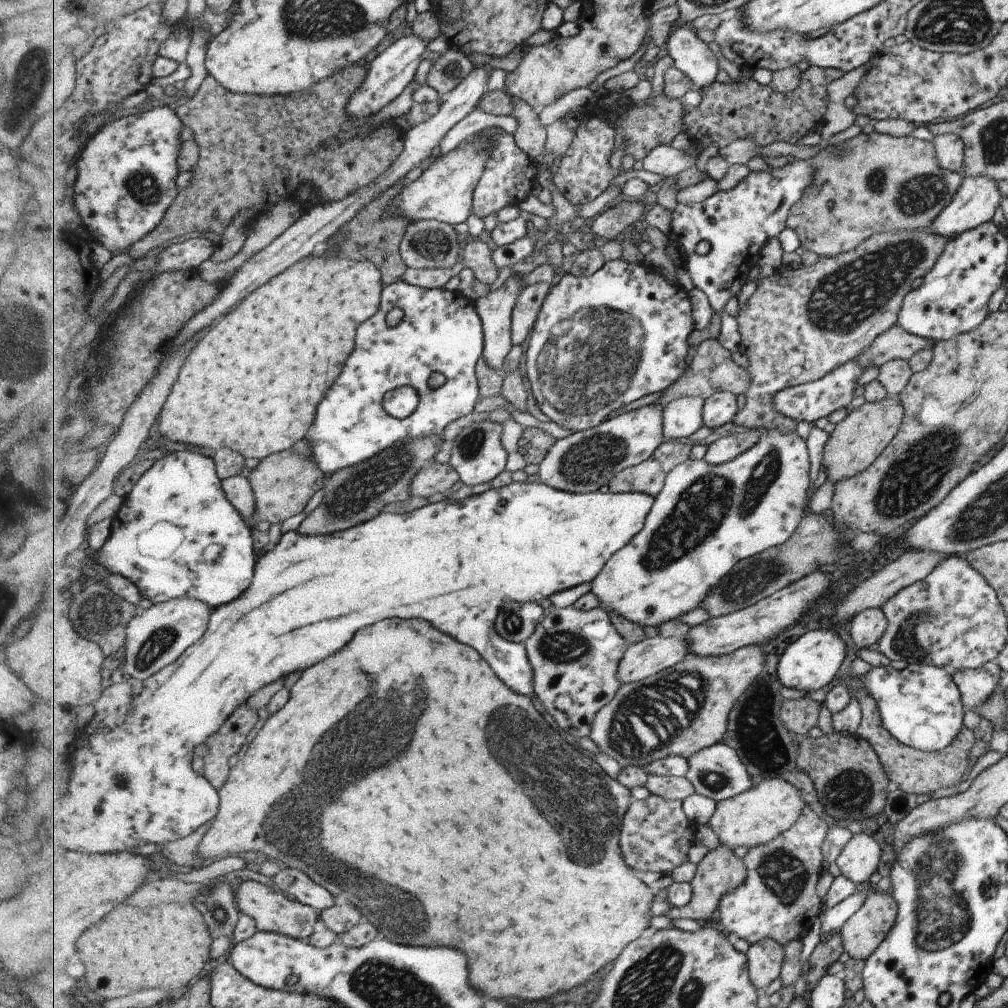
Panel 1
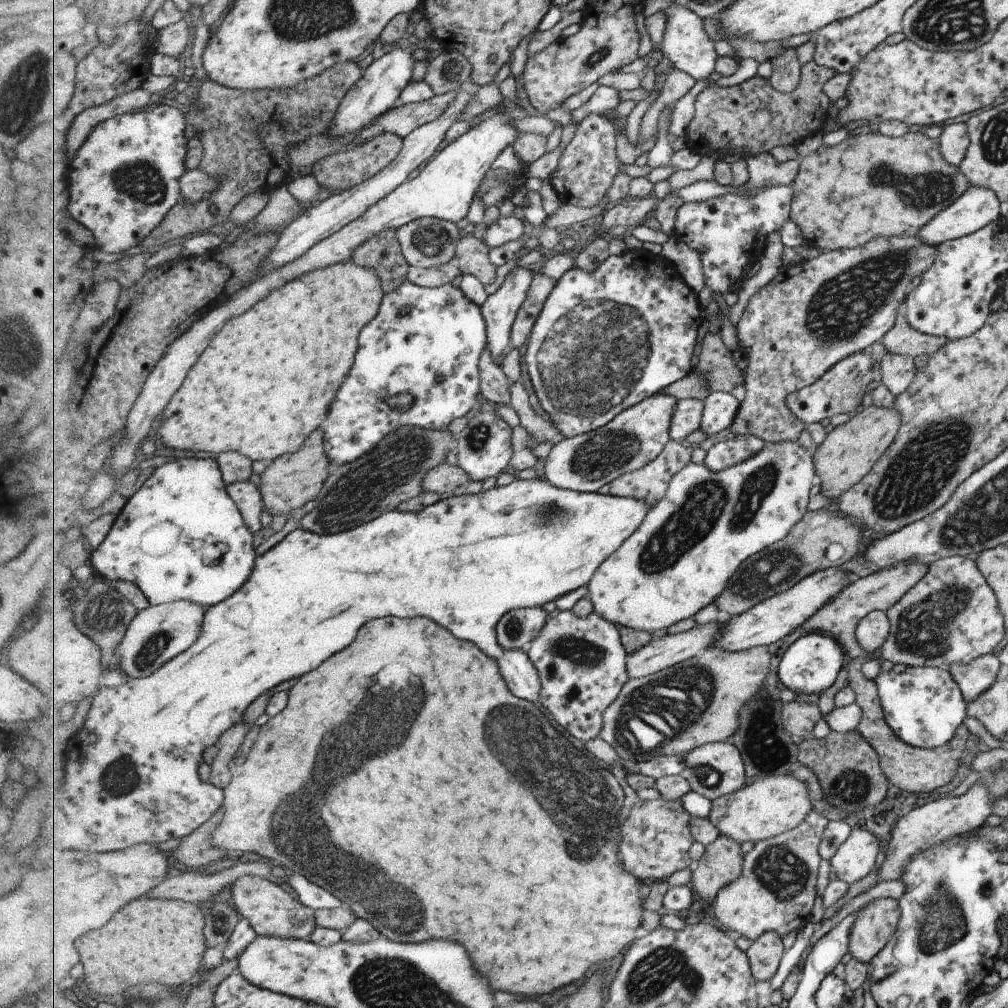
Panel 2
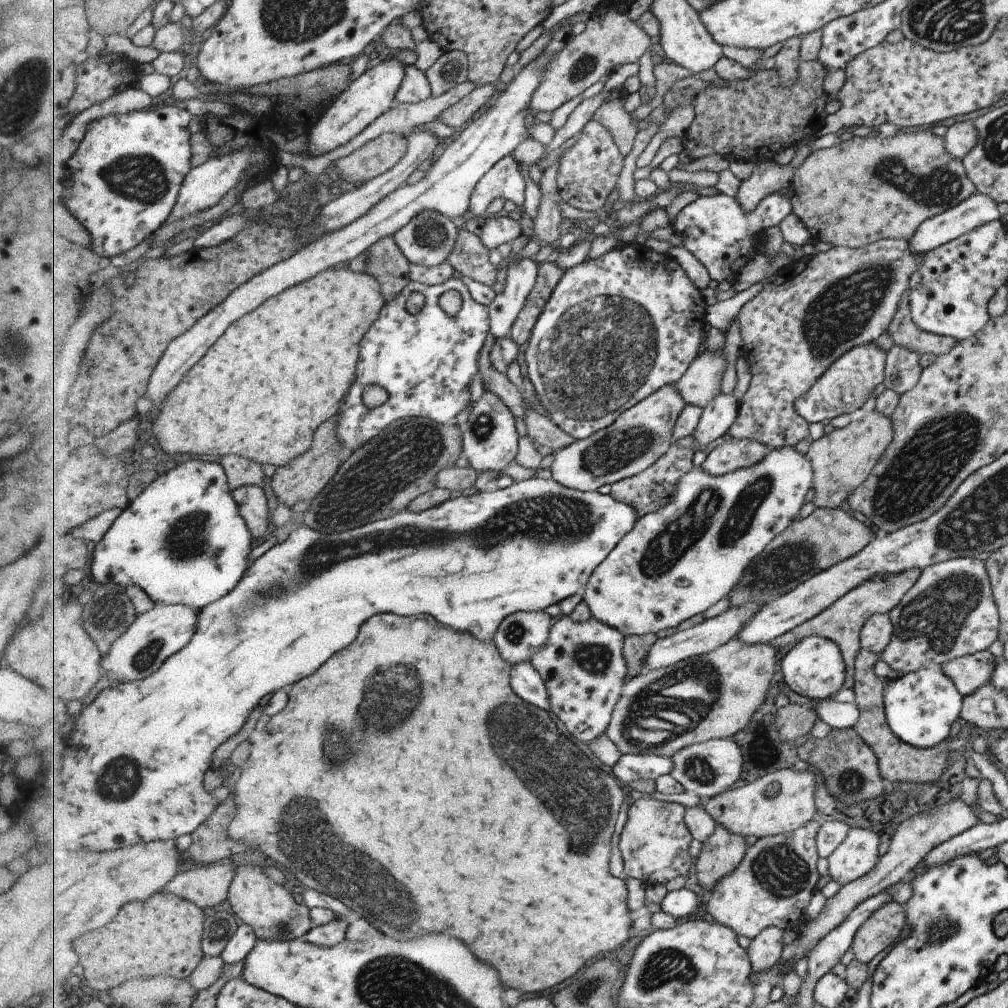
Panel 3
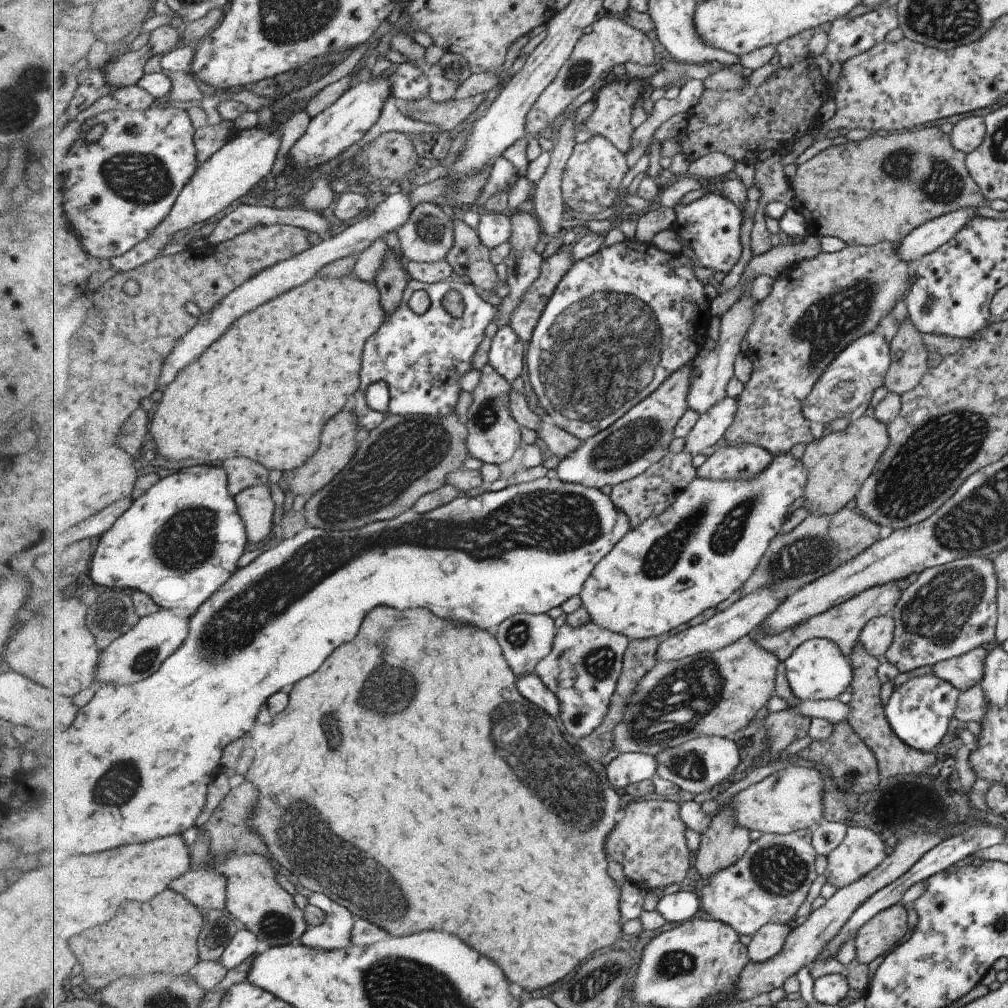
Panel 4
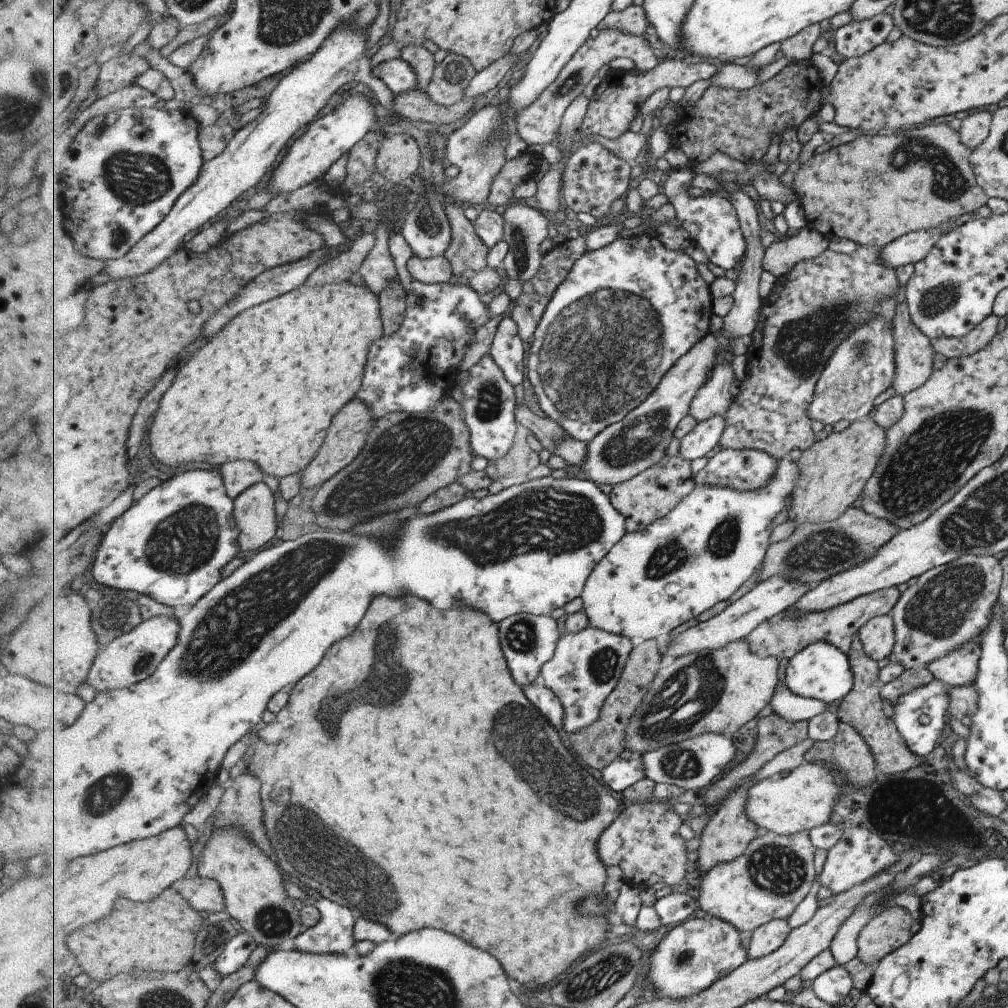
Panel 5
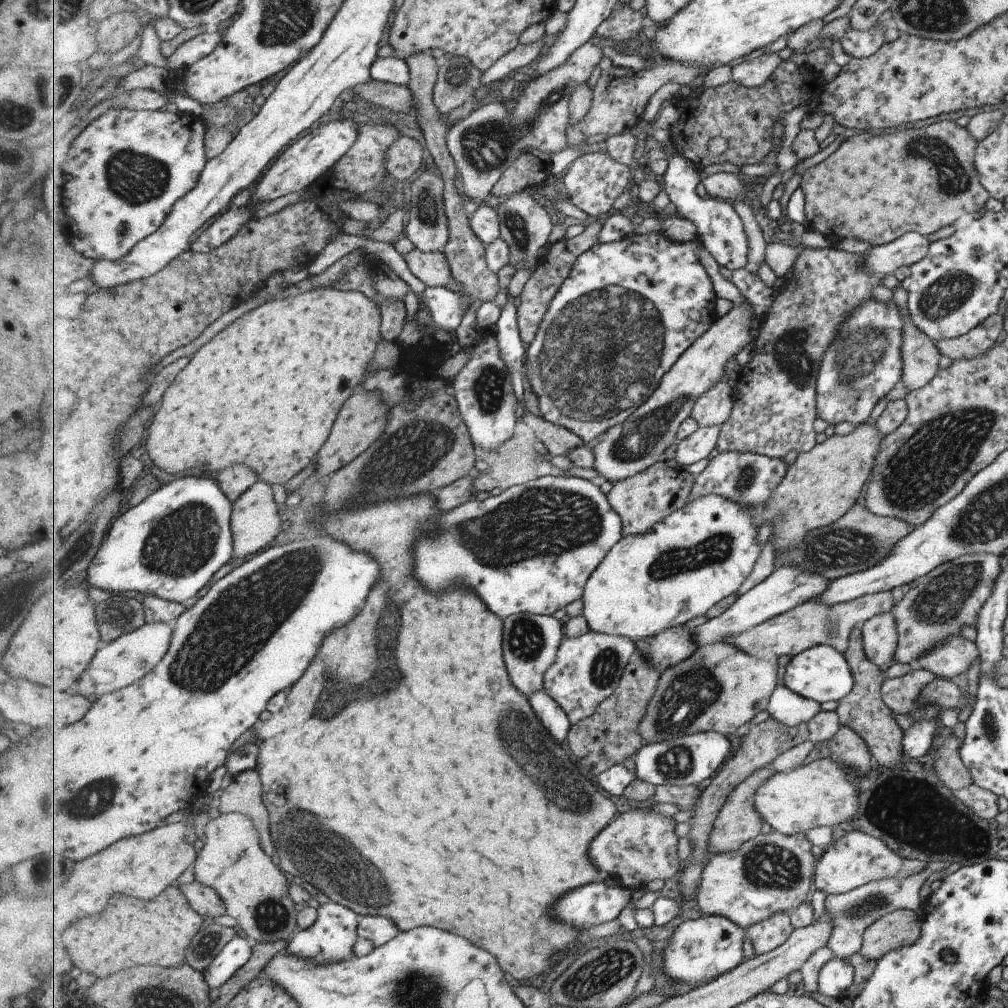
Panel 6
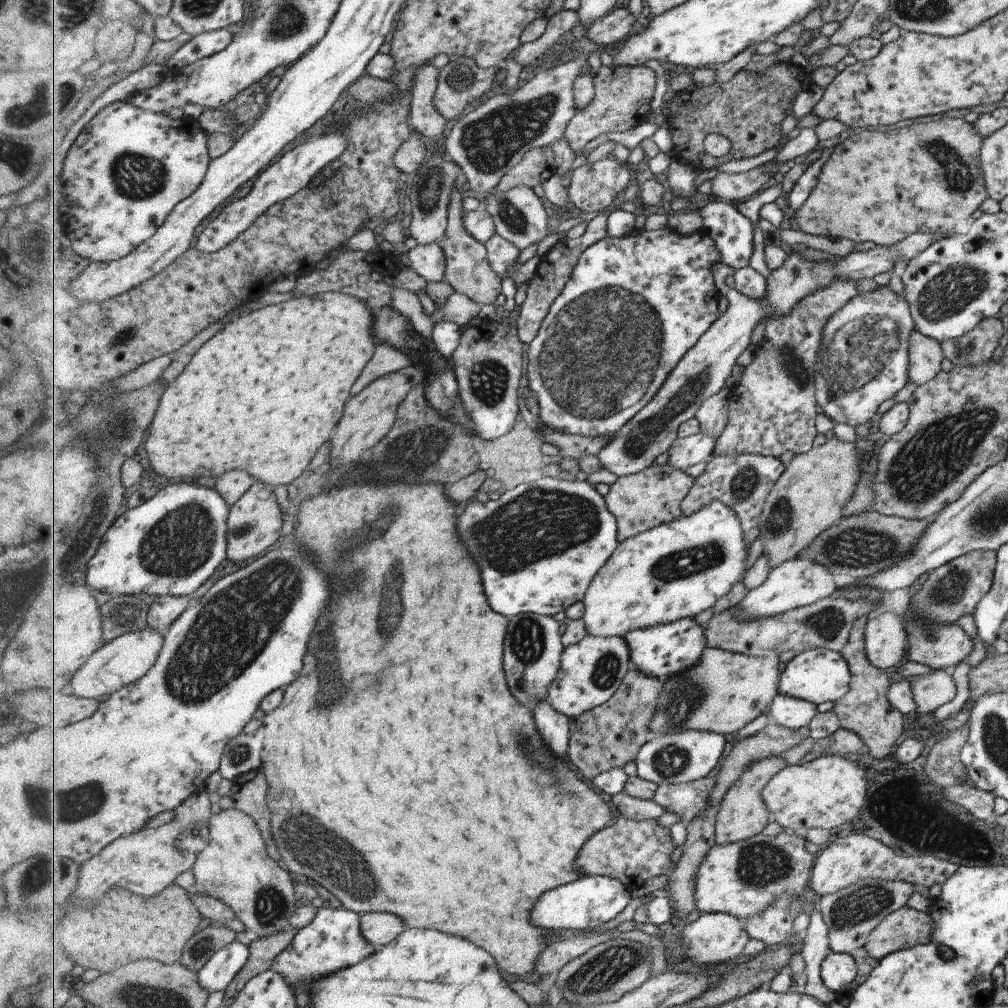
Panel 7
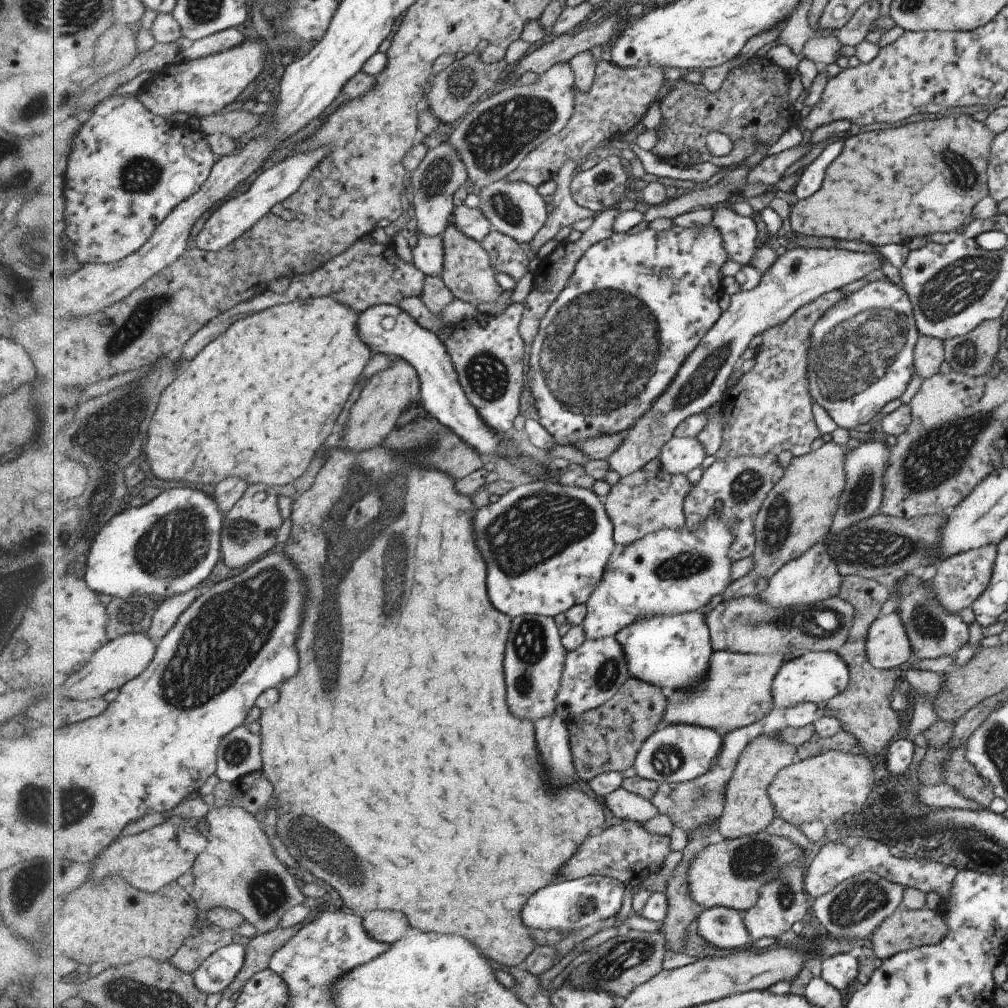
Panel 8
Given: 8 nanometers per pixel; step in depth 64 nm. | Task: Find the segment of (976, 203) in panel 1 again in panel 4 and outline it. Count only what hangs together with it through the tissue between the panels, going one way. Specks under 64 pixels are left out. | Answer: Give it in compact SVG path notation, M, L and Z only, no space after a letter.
M976 208L951 211L914 228L897 243L896 255L902 261L908 262L919 256L922 257L925 253L930 253L955 236L955 231L959 227L967 225L966 222L972 219L971 213Z

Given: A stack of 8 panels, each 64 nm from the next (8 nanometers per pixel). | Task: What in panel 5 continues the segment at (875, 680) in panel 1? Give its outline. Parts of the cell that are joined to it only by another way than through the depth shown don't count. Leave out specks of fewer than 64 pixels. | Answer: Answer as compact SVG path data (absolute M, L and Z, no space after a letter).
M933 680L920 686L903 696L900 696L892 706L893 722L897 732L902 736L906 748L913 755L922 757L933 751L935 740L939 738L945 726L945 713L947 714L946 688L942 682Z

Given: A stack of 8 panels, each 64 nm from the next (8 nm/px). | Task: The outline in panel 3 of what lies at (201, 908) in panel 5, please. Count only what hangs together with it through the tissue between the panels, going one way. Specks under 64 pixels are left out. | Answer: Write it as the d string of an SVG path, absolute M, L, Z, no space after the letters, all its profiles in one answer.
M234 860L194 866L175 876L165 891L194 902L202 909L223 908L227 906L237 867Z

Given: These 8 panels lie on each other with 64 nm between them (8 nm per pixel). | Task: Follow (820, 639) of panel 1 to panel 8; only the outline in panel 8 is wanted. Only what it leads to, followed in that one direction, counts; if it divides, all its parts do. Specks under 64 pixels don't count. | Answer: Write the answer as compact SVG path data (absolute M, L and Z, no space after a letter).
M807 651L800 657L788 659L772 684L774 703L777 708L788 709L803 702L827 702L845 690L847 669L841 657L833 651Z

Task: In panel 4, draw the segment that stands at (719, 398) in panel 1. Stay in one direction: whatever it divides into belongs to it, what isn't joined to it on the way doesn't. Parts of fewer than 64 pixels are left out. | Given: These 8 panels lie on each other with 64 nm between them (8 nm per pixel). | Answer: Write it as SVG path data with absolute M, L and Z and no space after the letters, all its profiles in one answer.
M727 397L709 412L702 414L694 430L686 436L683 450L696 457L709 448L718 447L723 443L727 429L734 423L737 409L737 397Z

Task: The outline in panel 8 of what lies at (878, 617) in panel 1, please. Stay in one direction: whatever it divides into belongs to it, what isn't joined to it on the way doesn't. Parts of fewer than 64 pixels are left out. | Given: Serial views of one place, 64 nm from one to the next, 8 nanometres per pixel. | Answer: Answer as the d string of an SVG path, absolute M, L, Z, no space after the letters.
M898 614L875 617L866 632L866 659L876 669L906 666L912 659L910 644Z

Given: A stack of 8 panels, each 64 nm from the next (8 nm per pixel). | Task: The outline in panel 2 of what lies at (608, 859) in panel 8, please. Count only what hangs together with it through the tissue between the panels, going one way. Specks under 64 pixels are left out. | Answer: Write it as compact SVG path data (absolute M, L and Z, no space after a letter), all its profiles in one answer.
M659 798L639 800L635 803L621 830L620 852L624 867L633 871L637 877L649 878L654 882L663 882L667 878L671 878L675 872L685 870L685 868L693 870L696 863L689 858L689 848L693 846L693 834L691 834L691 828L689 828L689 818L691 816L688 810L679 801Z

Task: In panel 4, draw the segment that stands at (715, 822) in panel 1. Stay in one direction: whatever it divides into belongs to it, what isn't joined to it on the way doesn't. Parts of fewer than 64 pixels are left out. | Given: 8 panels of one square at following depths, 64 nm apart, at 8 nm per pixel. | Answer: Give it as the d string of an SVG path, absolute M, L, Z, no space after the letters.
M791 766L742 790L723 807L715 802L714 798L700 803L699 806L706 813L715 812L714 816L727 807L733 807L740 825L751 830L758 830L761 834L788 835L800 830L811 829L813 824L821 820L823 782L821 782L817 769L807 766Z

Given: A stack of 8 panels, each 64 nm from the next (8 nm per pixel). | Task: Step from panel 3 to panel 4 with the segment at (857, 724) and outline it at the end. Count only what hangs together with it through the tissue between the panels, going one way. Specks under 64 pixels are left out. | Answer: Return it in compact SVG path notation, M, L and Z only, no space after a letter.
M857 640L850 653L851 668L854 669L854 682L851 683L851 698L846 704L848 706L848 717L846 721L854 729L857 735L866 743L867 748L874 753L876 767L879 776L895 776L895 774L919 774L927 767L930 767L936 760L935 751L922 753L906 744L891 730L887 722L884 710L881 707L879 698L880 683L875 674L875 669L881 660L872 657Z

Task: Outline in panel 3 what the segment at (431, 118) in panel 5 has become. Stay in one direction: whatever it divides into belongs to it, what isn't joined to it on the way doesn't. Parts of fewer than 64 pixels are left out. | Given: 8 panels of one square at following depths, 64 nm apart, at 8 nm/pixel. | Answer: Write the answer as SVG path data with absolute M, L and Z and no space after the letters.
M489 83L477 87L471 94L468 94L463 100L457 104L447 108L441 113L438 120L447 126L457 130L461 128L465 122L469 122L481 108L485 108L491 100L491 96L495 92L501 91L500 84Z

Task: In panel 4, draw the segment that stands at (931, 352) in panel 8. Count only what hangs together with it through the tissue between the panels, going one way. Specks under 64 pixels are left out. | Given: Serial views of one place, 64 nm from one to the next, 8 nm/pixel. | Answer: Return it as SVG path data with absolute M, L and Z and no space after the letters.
M903 317L897 331L890 340L890 363L882 386L889 391L902 395L915 388L927 372L927 351L920 332L912 322Z

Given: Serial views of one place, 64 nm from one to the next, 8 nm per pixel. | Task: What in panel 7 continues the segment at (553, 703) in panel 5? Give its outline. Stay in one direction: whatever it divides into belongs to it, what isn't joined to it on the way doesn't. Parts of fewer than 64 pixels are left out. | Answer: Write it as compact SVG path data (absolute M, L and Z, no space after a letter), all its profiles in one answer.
M547 701L538 704L534 716L538 732L550 751L560 759L569 757L571 718Z

